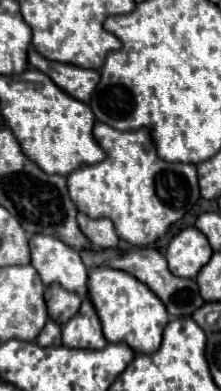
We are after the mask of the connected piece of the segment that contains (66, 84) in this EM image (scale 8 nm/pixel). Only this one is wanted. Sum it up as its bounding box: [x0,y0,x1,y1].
[28,48,100,102]

